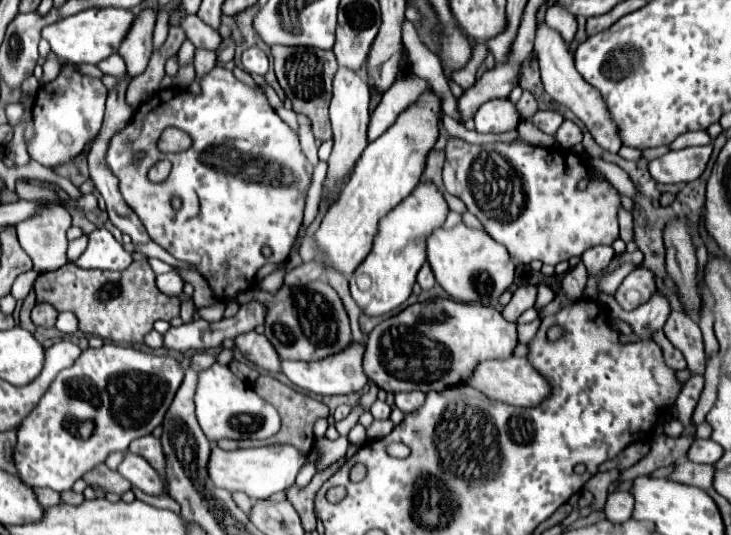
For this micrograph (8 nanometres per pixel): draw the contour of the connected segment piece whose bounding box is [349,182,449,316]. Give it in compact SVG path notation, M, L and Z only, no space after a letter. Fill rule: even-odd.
M421 182L411 196L407 196L395 210L389 212L391 216L383 218L379 224L379 234L373 242L369 256L361 262L361 266L351 274L351 296L359 304L359 308L367 316L381 316L391 312L393 308L401 306L415 284L415 276L423 262L427 260L425 240L431 236L433 230L441 228L449 206L445 202L443 192L433 182Z

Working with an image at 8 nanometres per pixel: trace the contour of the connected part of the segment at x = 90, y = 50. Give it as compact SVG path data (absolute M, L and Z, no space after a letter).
M91 8L77 12L69 18L61 18L55 24L43 28L41 36L51 44L51 50L59 56L61 62L73 64L99 64L119 50L119 44L125 40L129 28L133 26L135 14L121 8Z

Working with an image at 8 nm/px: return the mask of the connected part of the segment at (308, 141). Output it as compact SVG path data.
M297 114L297 124L299 124L297 136L299 136L301 148L303 148L305 156L309 158L309 162L311 162L311 164L317 164L317 162L319 162L319 158L317 158L315 136L313 136L313 130L311 130L311 120L309 120L305 114Z

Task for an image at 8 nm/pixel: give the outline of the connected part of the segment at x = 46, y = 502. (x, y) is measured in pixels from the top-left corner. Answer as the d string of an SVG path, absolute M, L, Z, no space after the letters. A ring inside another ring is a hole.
M31 488L35 492L35 498L37 502L43 506L43 508L49 508L49 506L55 506L61 502L59 498L59 492L51 490L51 488Z

